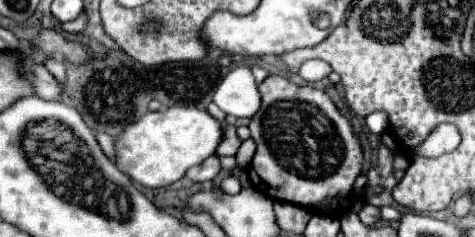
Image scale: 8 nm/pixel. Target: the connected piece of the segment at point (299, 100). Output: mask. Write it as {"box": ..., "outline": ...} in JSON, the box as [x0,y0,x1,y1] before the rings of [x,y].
{"box":[249,75,363,215],"outline":[[[269,75],[259,85],[259,93],[261,93],[261,109],[257,111],[257,115],[251,117],[249,123],[251,139],[257,145],[249,171],[251,185],[259,187],[271,199],[297,203],[325,215],[343,213],[341,203],[345,203],[353,181],[361,173],[361,163],[363,163],[363,151],[359,139],[351,129],[351,123],[337,111],[335,103],[329,99],[325,91],[313,87],[297,87],[295,83],[287,81],[281,75]]]}

